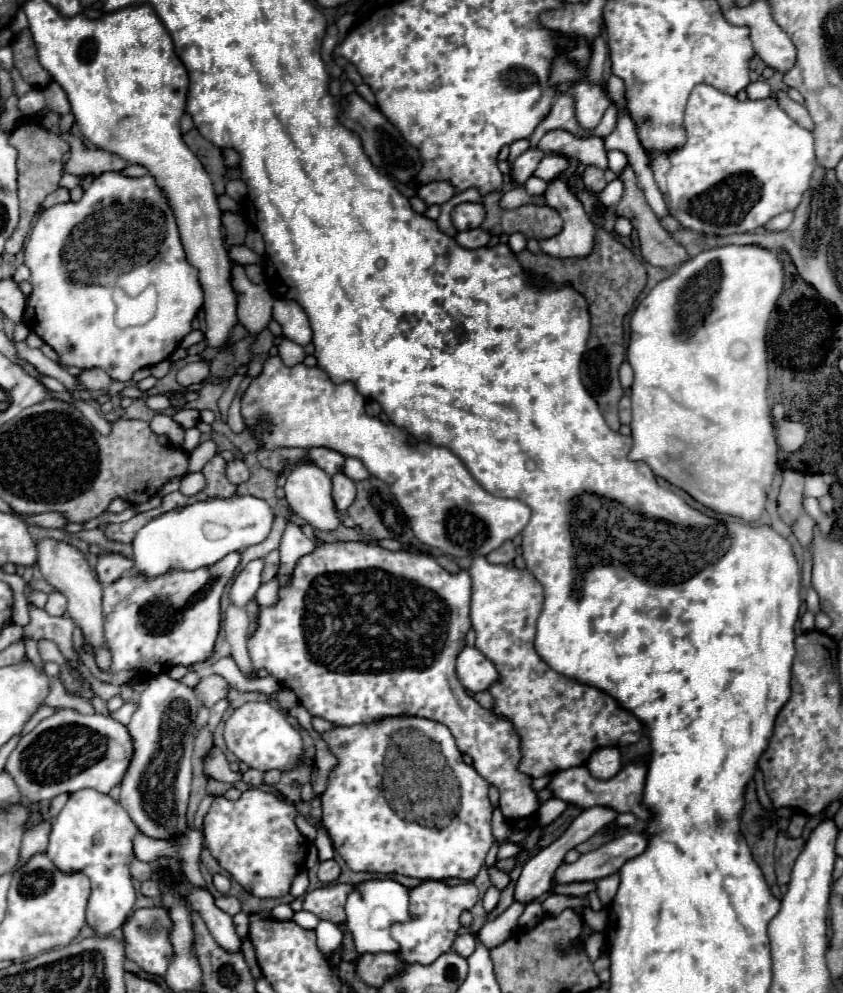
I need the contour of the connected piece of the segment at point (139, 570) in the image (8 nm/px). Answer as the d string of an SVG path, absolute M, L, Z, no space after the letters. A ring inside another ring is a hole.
M254 496L210 498L160 514L136 532L132 542L134 566L128 574L140 574L148 580L158 578L170 570L196 570L212 566L230 552L242 552L252 544L260 544L274 520L272 508Z

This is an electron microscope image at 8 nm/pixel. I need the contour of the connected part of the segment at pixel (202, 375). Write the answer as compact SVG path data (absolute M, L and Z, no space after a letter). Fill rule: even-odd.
M194 362L194 364L186 364L176 380L180 386L190 386L190 384L198 384L198 382L204 382L208 378L208 362Z

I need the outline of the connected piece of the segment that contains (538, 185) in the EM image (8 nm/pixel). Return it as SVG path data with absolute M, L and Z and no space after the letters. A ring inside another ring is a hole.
M532 176L523 186L530 196L544 196L548 183L536 176Z

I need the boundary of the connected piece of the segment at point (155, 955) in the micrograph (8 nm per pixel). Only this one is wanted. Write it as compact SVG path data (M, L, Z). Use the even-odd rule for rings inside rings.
M156 906L156 908L140 908L136 910L128 922L122 928L124 932L124 948L126 948L126 958L136 962L144 972L154 974L154 976L164 976L172 958L174 958L174 948L170 942L170 932L172 932L172 920L166 908Z

